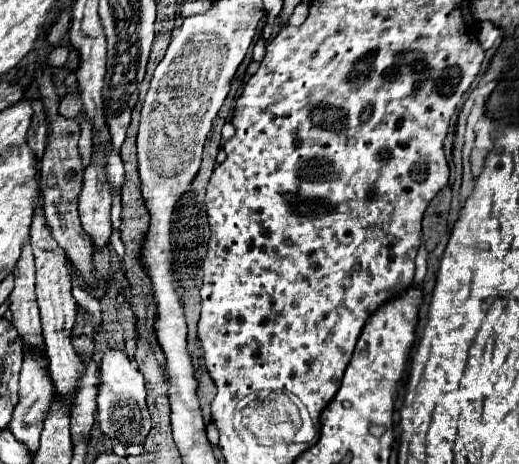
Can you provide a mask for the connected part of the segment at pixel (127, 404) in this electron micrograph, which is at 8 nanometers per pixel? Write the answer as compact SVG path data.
M108 350L100 362L98 426L104 436L108 436L124 446L142 444L150 432L150 414L146 408L144 378L136 368L132 368L128 356L120 350Z

